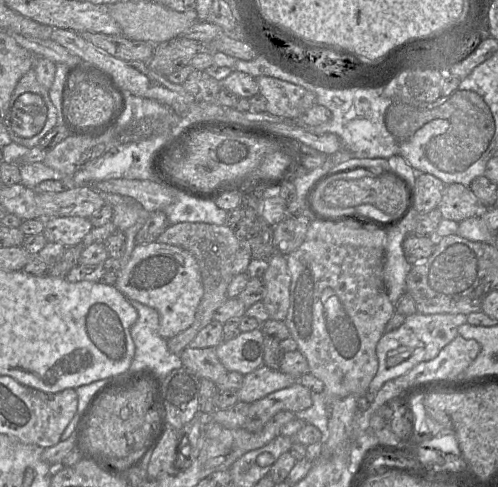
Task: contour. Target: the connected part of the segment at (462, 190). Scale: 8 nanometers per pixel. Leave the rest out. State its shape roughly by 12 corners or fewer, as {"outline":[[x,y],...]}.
{"outline":[[446,185],[438,206],[461,222],[482,211],[469,187]]}

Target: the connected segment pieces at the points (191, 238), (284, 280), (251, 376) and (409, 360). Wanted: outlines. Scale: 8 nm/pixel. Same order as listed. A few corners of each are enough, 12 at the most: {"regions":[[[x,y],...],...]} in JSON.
{"regions":[[[170,224],[156,241],[195,258],[204,293],[167,340],[180,355],[228,299],[239,241],[227,225]],[[274,254],[262,278],[271,319],[285,321],[291,286],[287,256]],[[266,365],[244,376],[239,401],[253,403],[297,381]],[[415,313],[384,333],[368,391],[437,357],[464,314]]]}

